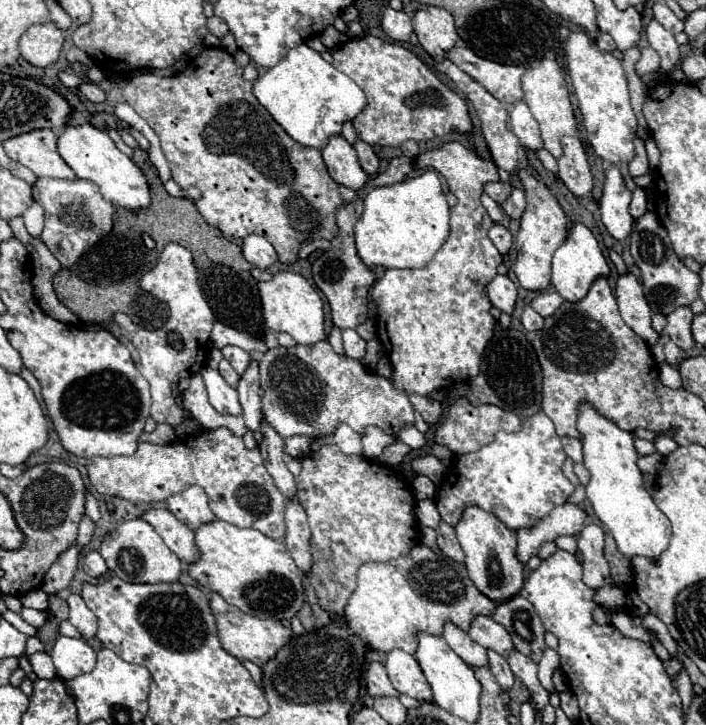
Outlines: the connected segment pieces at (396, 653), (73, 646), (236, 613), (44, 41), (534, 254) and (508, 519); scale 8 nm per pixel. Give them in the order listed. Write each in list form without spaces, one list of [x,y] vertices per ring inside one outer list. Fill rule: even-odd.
[[[401,649],[389,651],[385,669],[387,669],[387,675],[389,675],[393,687],[399,693],[405,693],[405,695],[409,695],[413,699],[421,699],[421,701],[433,701],[431,687],[423,675],[423,671],[419,671],[419,663],[411,653],[405,653]]]
[[[59,637],[51,651],[57,675],[65,681],[91,673],[95,667],[95,651],[89,647],[83,639],[71,639],[71,637]]]
[[[213,593],[211,595],[211,611],[217,619],[219,627],[219,641],[227,653],[231,653],[237,659],[249,659],[255,665],[263,667],[283,645],[289,643],[291,639],[291,629],[285,629],[281,621],[275,619],[257,619],[253,615],[245,615],[239,607],[233,607],[227,603],[221,595]]]
[[[55,23],[31,25],[19,39],[21,57],[35,67],[51,67],[59,61],[63,47],[63,33]]]
[[[521,169],[519,179],[525,187],[525,197],[527,197],[527,209],[525,215],[521,215],[521,227],[517,233],[517,261],[515,261],[515,275],[521,283],[523,289],[527,291],[543,291],[551,283],[551,257],[553,251],[567,239],[569,233],[569,219],[565,217],[561,205],[557,199],[549,193],[545,183],[537,181],[531,171]]]
[[[543,411],[537,413],[537,415],[525,417],[521,431],[517,431],[517,433],[503,433],[501,431],[501,433],[495,435],[495,441],[491,445],[481,447],[481,451],[457,457],[455,465],[449,469],[447,477],[439,485],[441,491],[439,491],[439,499],[435,501],[437,511],[439,511],[439,515],[445,523],[457,525],[461,521],[461,515],[463,515],[465,507],[477,505],[483,511],[489,511],[497,519],[501,519],[511,531],[517,531],[517,529],[523,529],[523,527],[533,527],[545,515],[549,515],[549,511],[555,505],[565,503],[569,499],[569,495],[575,491],[571,481],[561,471],[561,465],[563,465],[565,457],[567,455],[563,451],[561,437],[555,433],[553,421]]]

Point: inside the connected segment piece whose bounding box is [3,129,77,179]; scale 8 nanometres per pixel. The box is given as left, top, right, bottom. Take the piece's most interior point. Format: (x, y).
(37, 150)

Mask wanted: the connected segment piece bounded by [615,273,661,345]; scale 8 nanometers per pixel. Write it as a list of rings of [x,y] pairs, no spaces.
[[[631,273],[621,275],[617,281],[615,295],[617,295],[617,305],[623,321],[649,345],[655,345],[661,339],[661,333],[657,333],[651,327],[651,307],[647,305],[643,289],[635,279],[635,275]]]

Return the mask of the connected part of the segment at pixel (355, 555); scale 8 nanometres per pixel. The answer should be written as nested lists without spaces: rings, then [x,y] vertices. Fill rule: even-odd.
[[[323,445],[319,451],[303,457],[301,465],[301,473],[295,477],[297,501],[309,517],[313,553],[313,567],[305,579],[315,587],[321,607],[343,617],[345,603],[356,589],[357,569],[363,563],[391,561],[407,555],[413,545],[419,543],[417,523],[413,519],[413,493],[409,485],[385,465],[371,465],[361,455],[345,455],[337,445]],[[333,567],[337,567],[337,579],[341,579],[341,585],[333,575]]]

